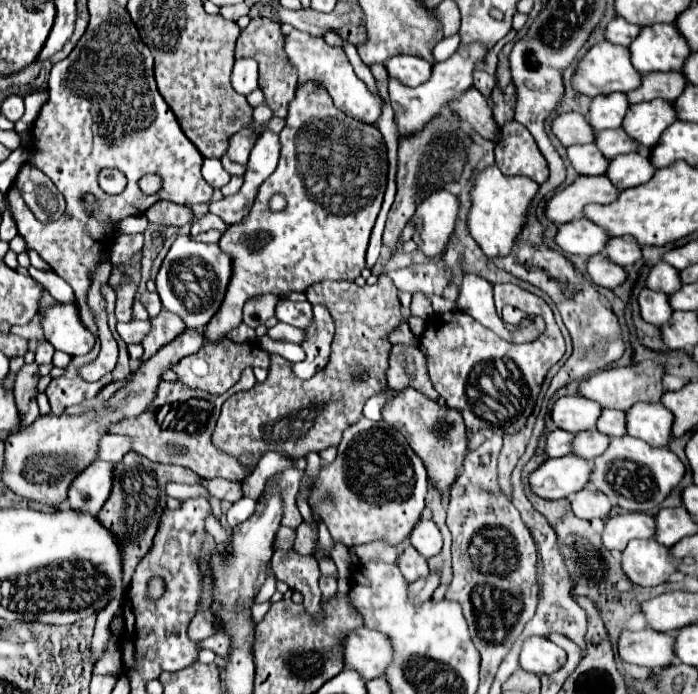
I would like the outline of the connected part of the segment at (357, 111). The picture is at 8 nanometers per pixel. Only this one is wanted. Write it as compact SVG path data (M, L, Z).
M292 30L286 36L284 50L286 50L290 66L298 72L298 84L304 84L304 82L312 80L318 86L328 88L328 94L332 96L334 106L338 110L342 110L344 114L348 114L348 116L352 116L356 120L362 120L366 124L374 124L376 122L376 118L380 116L380 110L382 110L382 100L372 96L368 92L366 84L354 74L352 64L348 62L348 58L346 58L342 48L328 46L324 42L324 38L316 38L316 36L304 34L300 30Z

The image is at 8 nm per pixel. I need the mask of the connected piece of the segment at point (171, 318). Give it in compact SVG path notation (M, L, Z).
M162 310L156 318L150 318L150 320L152 320L152 330L142 340L146 360L152 358L152 354L156 354L156 350L160 350L160 346L174 340L182 328L186 328L184 320L180 320L176 314L168 312L168 310Z

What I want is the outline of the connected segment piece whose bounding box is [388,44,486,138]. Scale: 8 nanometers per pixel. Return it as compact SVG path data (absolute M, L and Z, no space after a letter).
M472 44L472 46L458 46L458 50L446 60L446 62L438 62L432 70L432 76L428 82L416 86L416 88L408 88L396 80L390 78L390 102L392 102L392 110L396 114L396 126L398 126L398 138L408 138L408 134L416 134L416 130L422 130L426 122L430 122L446 104L448 98L452 100L454 96L458 96L462 90L466 90L468 86L472 86L472 72L474 72L474 64L482 62L486 56L484 46L480 44Z

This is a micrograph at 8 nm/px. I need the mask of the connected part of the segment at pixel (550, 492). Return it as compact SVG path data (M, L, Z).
M574 454L562 458L550 458L538 466L528 482L536 496L544 500L560 500L576 494L588 482L592 464Z

